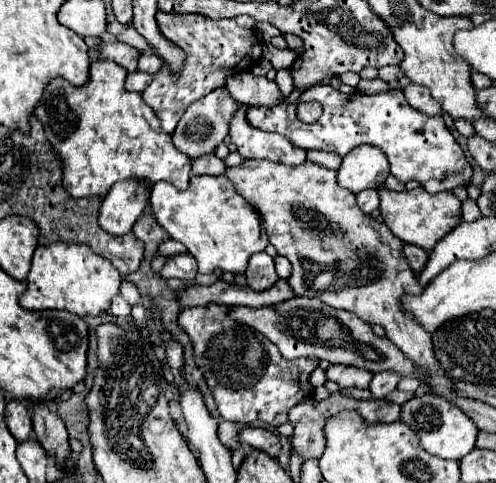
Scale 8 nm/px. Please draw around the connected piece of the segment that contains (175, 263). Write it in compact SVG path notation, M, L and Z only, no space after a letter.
M174 254L168 258L166 266L162 268L162 278L182 278L194 282L198 274L198 266L190 254Z

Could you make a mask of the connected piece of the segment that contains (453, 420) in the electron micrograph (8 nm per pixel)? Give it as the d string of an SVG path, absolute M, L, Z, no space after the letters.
M418 394L406 404L402 404L402 416L400 420L408 424L420 438L422 448L428 454L440 456L440 458L450 458L450 460L460 460L464 458L470 450L474 450L476 438L478 438L478 426L468 418L468 414L462 412L456 404L434 396L434 394Z

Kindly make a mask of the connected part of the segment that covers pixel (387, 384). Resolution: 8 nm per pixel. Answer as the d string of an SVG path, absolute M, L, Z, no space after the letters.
M378 372L370 382L370 392L374 398L386 398L392 390L396 390L400 378L394 372Z

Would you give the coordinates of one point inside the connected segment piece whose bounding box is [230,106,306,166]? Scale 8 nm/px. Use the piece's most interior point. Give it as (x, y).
(252, 143)

